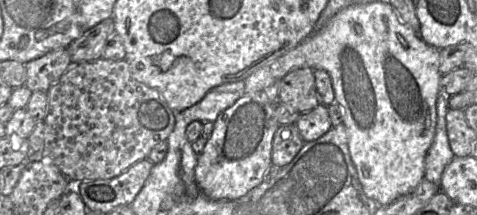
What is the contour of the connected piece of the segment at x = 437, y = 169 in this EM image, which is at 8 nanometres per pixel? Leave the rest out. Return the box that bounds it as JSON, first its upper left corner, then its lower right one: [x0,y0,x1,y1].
[424,91,454,185]

